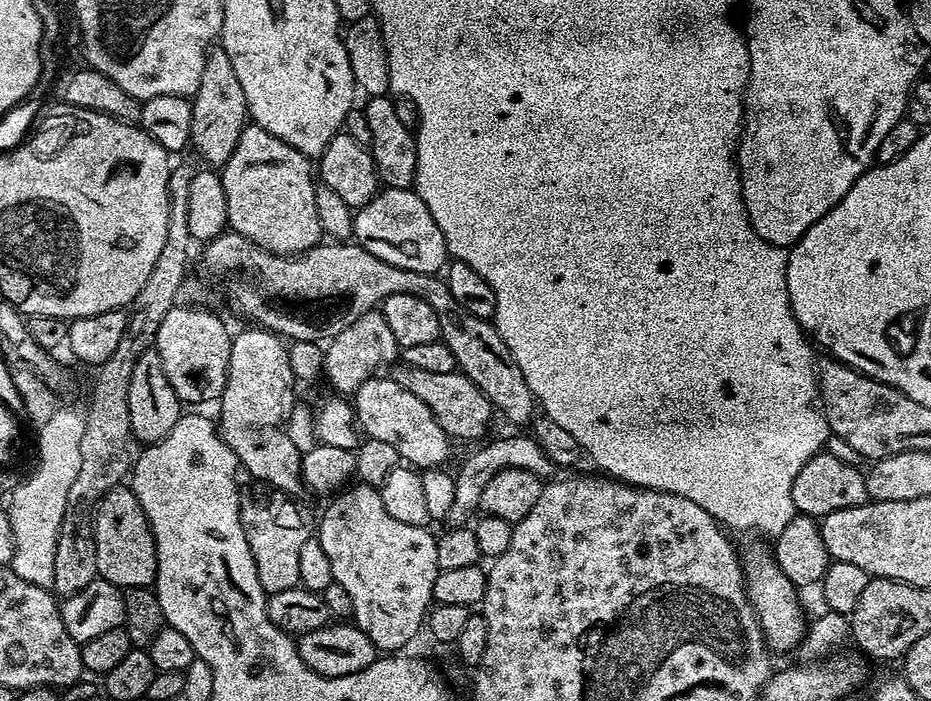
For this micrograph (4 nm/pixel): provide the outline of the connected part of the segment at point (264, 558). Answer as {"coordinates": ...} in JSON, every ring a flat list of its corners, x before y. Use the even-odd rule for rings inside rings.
{"coordinates":[[265,487,263,491,256,492,253,496,241,495,240,517,246,542,250,542,254,566,258,566,258,582,262,582,265,593,271,594,299,585,298,558,302,545,313,539,314,516,312,520,311,514,306,509,299,508,297,501,286,492,269,487]]}

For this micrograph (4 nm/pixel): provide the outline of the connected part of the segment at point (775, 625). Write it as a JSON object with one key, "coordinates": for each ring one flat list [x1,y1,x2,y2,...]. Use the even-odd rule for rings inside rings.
{"coordinates":[[752,548,742,560,744,583,748,590,748,601,756,611,760,628,764,631,764,643,773,653,799,649,806,631,804,608,800,605,801,593,795,584,782,574,775,555,764,548]]}

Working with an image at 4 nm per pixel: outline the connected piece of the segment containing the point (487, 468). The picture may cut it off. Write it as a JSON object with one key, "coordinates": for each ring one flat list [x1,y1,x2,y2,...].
{"coordinates":[[525,434,525,436,500,436,497,440,491,440,489,439,487,442,473,447,476,449,461,462,460,469,455,469,456,489,454,490,454,502,450,505,450,512,446,521,449,528,463,528,477,515,482,502,482,490,486,490,490,478,494,478,494,474,498,474,498,470,521,468,522,470,530,470,530,474,541,478,552,478,557,475,557,465,553,464,550,457,540,449,535,436,531,434]]}

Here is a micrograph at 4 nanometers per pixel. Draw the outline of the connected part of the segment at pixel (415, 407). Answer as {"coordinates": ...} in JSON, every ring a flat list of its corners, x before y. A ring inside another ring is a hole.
{"coordinates":[[387,375,371,376,362,382,362,386,358,386,354,393,354,411,361,433,369,440,394,446,405,465,417,470,447,465,450,438,442,426,438,426,434,414,430,414,430,406,426,406,422,398,414,398,410,390,402,390,402,386]]}

